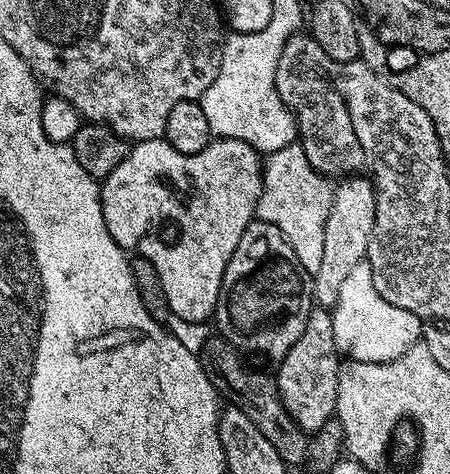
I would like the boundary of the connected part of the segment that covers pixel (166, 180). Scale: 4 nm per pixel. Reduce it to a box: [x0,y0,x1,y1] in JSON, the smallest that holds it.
[99,138,265,322]

